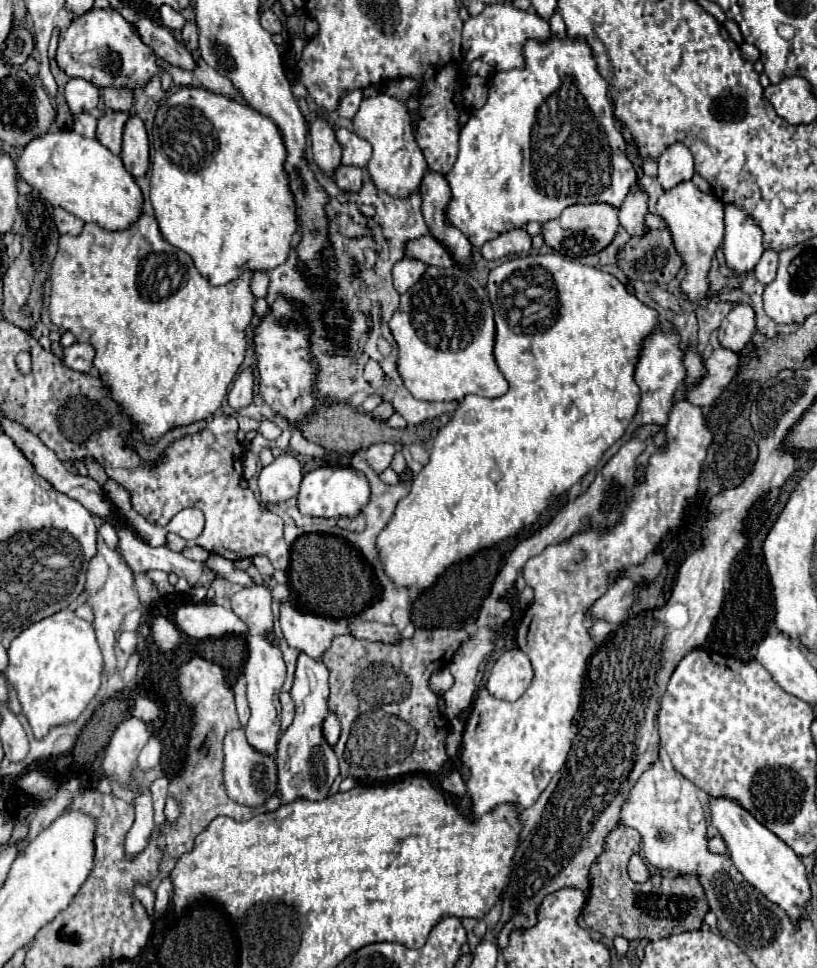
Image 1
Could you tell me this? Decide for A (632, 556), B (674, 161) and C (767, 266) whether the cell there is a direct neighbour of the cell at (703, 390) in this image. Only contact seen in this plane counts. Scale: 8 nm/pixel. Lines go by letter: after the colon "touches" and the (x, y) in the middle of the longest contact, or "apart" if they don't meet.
A: touches (690, 402)
B: apart
C: apart

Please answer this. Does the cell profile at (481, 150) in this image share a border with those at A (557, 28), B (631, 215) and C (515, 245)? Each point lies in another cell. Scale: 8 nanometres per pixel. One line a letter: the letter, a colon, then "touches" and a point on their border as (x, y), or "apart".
A: touches (559, 37)
B: touches (626, 195)
C: touches (502, 232)

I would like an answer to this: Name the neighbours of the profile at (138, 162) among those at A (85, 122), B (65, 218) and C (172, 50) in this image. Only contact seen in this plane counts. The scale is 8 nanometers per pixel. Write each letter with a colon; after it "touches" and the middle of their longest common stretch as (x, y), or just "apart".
A: apart
B: apart
C: apart

